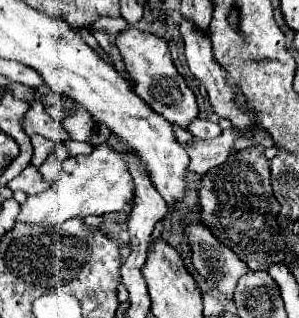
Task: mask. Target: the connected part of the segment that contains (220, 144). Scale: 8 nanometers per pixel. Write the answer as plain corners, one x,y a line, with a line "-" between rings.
235,128
223,130
223,134
219,138
211,138
211,140
193,138
191,142
185,144
185,150
191,160
187,170
195,172
195,174
205,174
211,168
219,166
231,154
231,146
237,138
241,138
241,134

